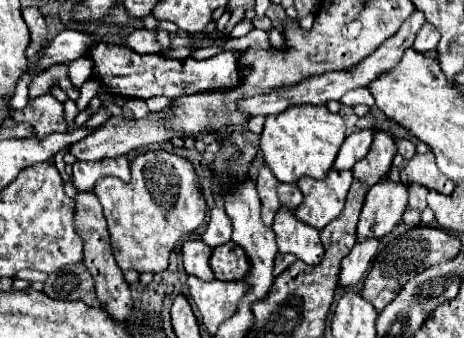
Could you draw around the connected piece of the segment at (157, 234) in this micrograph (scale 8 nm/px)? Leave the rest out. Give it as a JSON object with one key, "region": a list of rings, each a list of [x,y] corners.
{"region":[[[146,151],[132,159],[132,181],[122,183],[116,177],[104,177],[96,183],[94,195],[100,199],[116,263],[122,271],[134,269],[138,273],[162,273],[168,269],[168,259],[178,239],[196,231],[206,215],[206,199],[198,187],[198,175],[192,163],[168,151]]]}

